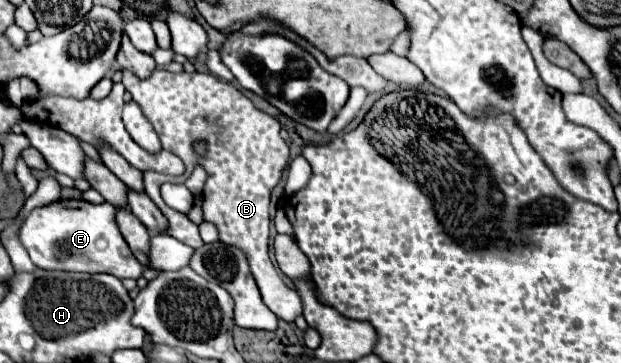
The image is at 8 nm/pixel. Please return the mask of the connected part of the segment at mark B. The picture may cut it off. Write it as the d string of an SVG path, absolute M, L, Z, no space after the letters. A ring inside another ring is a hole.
M123 70L123 86L131 92L133 100L141 106L145 118L155 128L163 150L179 154L185 162L183 176L165 176L157 172L145 172L145 192L159 206L159 210L169 218L169 236L199 248L203 240L199 238L199 226L193 224L187 214L171 210L161 194L159 186L163 182L185 182L191 176L195 164L207 168L207 184L203 196L203 214L207 222L219 228L219 240L231 246L239 246L247 258L255 282L261 290L263 302L285 322L295 322L303 314L303 304L297 290L289 288L275 272L269 257L271 190L279 184L285 166L289 164L289 146L279 136L281 124L257 110L247 96L243 96L231 82L223 82L213 74L173 74L167 70L155 70L149 78L141 80L133 72ZM195 140L207 142L207 156L201 158L193 152L191 144Z

